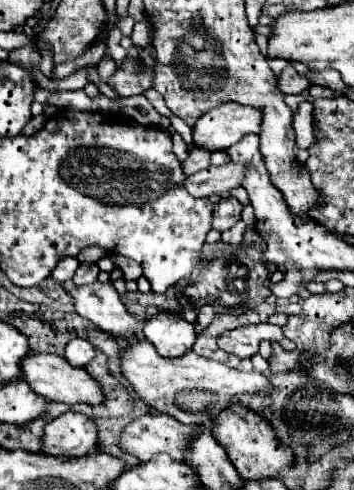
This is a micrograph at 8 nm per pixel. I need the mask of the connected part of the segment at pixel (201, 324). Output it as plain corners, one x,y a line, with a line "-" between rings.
201,307
201,309
199,309
199,319
197,319
197,323
195,323
197,331
203,331
203,329
211,323
213,317
215,317
215,311
213,311
211,307

